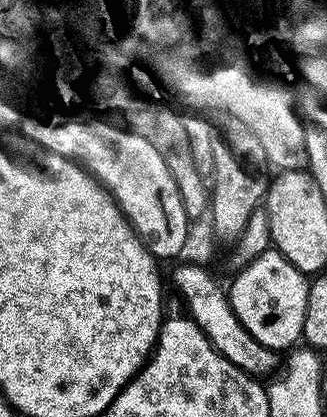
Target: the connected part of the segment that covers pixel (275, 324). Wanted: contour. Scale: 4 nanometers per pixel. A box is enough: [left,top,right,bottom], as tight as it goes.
[226,248,309,351]

